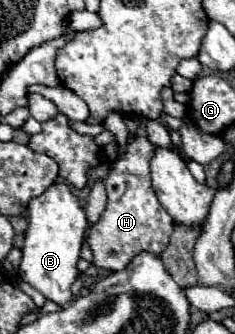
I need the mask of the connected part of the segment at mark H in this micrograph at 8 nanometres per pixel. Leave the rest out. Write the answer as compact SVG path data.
M137 137L127 145L123 157L119 157L105 181L107 189L107 207L97 225L89 229L89 245L93 249L93 263L101 269L119 271L125 269L131 257L139 251L151 251L159 255L173 233L173 219L165 207L157 201L157 195L151 187L149 161L151 161L151 141L147 137Z

